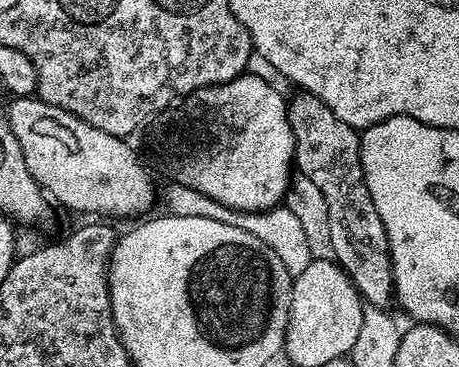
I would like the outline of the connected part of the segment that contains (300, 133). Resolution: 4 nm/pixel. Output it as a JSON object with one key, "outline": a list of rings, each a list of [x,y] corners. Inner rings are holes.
{"outline":[[[298,90],[288,103],[288,121],[291,124],[292,136],[295,138],[295,154],[293,163],[299,172],[318,190],[326,201],[329,211],[330,242],[332,255],[336,262],[351,278],[352,284],[359,290],[361,297],[371,307],[387,307],[394,296],[392,260],[388,256],[388,235],[378,210],[366,186],[364,171],[361,168],[360,135],[359,131],[343,122],[320,98],[309,92]]]}

